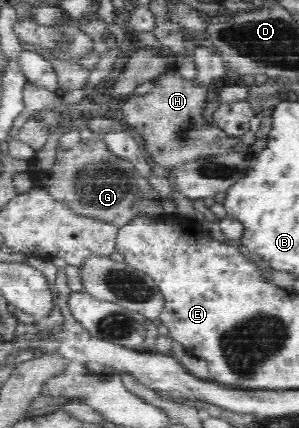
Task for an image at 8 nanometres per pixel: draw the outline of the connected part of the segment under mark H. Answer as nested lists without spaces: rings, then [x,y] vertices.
[[[177,74],[159,75],[153,81],[154,87],[143,95],[134,95],[122,106],[127,126],[135,129],[145,140],[152,160],[169,169],[185,162],[195,162],[198,158],[220,155],[242,144],[239,138],[228,138],[212,120],[203,117],[207,104],[207,88],[194,81],[185,80]]]

